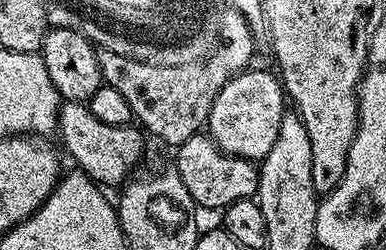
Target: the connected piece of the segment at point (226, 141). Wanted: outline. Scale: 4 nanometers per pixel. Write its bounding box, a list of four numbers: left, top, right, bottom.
[207,70,287,161]

